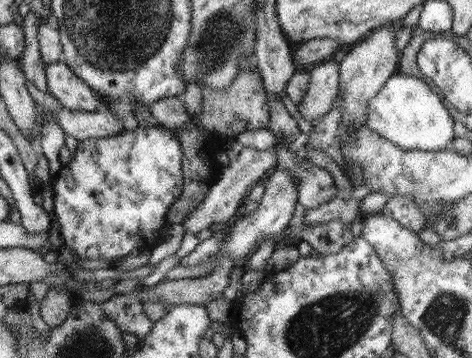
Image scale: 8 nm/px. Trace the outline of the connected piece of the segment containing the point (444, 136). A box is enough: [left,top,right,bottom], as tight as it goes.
[367,74,455,151]

